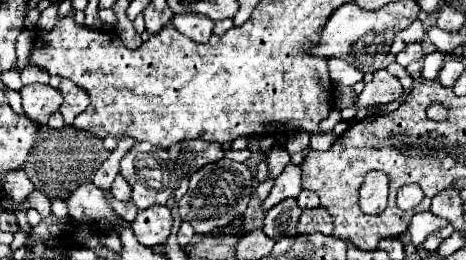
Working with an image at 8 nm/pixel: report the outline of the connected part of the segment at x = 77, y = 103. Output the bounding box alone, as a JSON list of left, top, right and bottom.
[59,80,89,124]

